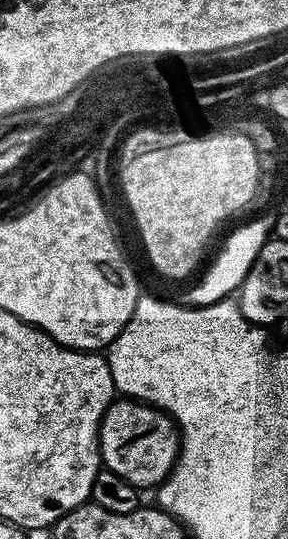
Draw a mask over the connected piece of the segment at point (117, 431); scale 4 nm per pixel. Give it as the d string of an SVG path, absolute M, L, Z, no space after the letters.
M121 396L109 403L101 418L99 445L104 469L119 475L133 487L156 488L177 463L179 431L176 422L156 406Z

